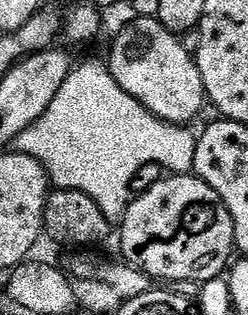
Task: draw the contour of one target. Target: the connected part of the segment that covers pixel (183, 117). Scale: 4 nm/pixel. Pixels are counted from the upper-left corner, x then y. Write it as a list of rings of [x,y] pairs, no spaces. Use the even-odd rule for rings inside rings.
[[[133,18],[130,21],[130,24],[118,34],[117,41],[109,52],[109,73],[123,90],[127,90],[127,94],[135,97],[148,112],[155,114],[160,120],[165,120],[169,124],[192,125],[192,120],[196,121],[200,117],[207,103],[203,78],[197,69],[195,56],[188,53],[181,45],[180,39],[174,33],[168,32],[156,18]]]

